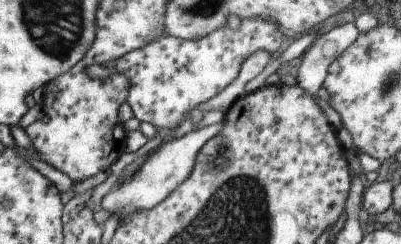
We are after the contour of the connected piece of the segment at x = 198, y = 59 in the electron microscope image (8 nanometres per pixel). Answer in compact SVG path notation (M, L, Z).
M262 17L242 21L238 29L218 29L208 37L199 40L184 40L173 36L162 36L148 45L129 51L108 63L90 65L84 73L92 79L106 79L112 73L122 73L130 81L127 103L134 117L152 123L156 129L176 129L186 113L194 111L201 103L207 102L238 77L242 63L256 51L274 53L280 49L284 35L280 25L274 21L264 21Z

